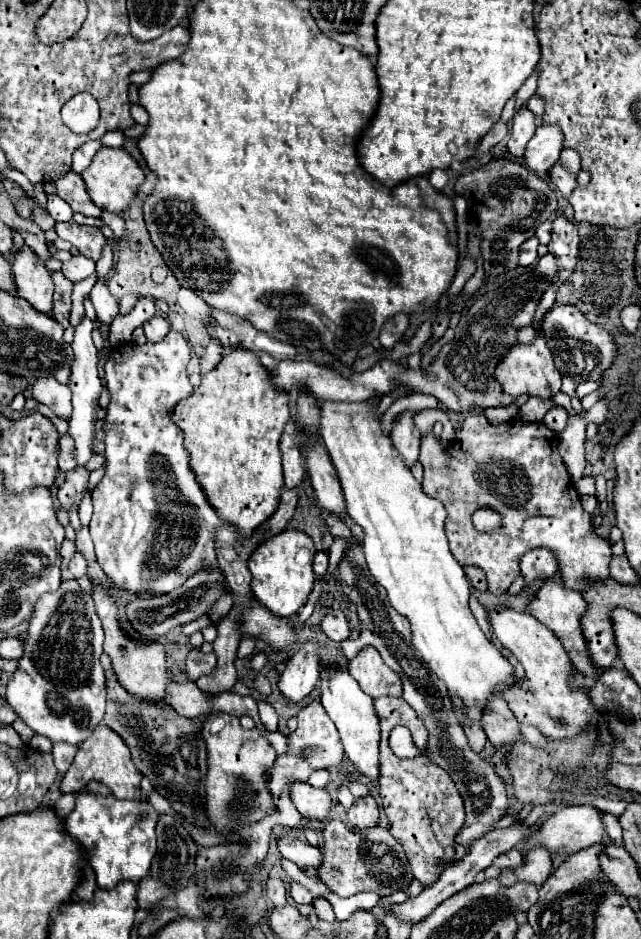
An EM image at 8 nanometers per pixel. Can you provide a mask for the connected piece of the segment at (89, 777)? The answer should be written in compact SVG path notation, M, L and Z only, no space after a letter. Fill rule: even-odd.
M100 723L100 727L96 727L96 731L92 731L92 735L78 745L78 753L74 757L72 767L68 769L68 773L62 777L60 783L60 793L74 793L80 787L84 787L90 781L98 781L106 787L112 789L116 799L138 799L138 801L146 801L146 795L140 791L140 779L142 773L136 769L136 765L130 759L130 751L126 747L126 743L104 723Z

